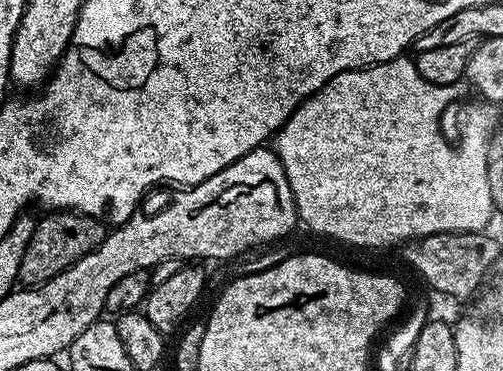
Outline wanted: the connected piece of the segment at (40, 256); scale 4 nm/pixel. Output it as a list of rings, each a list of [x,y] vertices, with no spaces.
[[[58,210],[46,213],[46,215],[45,219],[42,217],[38,221],[35,236],[31,236],[31,244],[27,244],[23,264],[19,264],[19,282],[25,288],[41,286],[44,282],[49,282],[55,276],[59,276],[59,272],[71,268],[76,262],[83,260],[83,256],[95,252],[95,248],[99,248],[99,244],[103,244],[107,233],[106,223],[102,222],[100,218],[78,214],[76,210]]]

